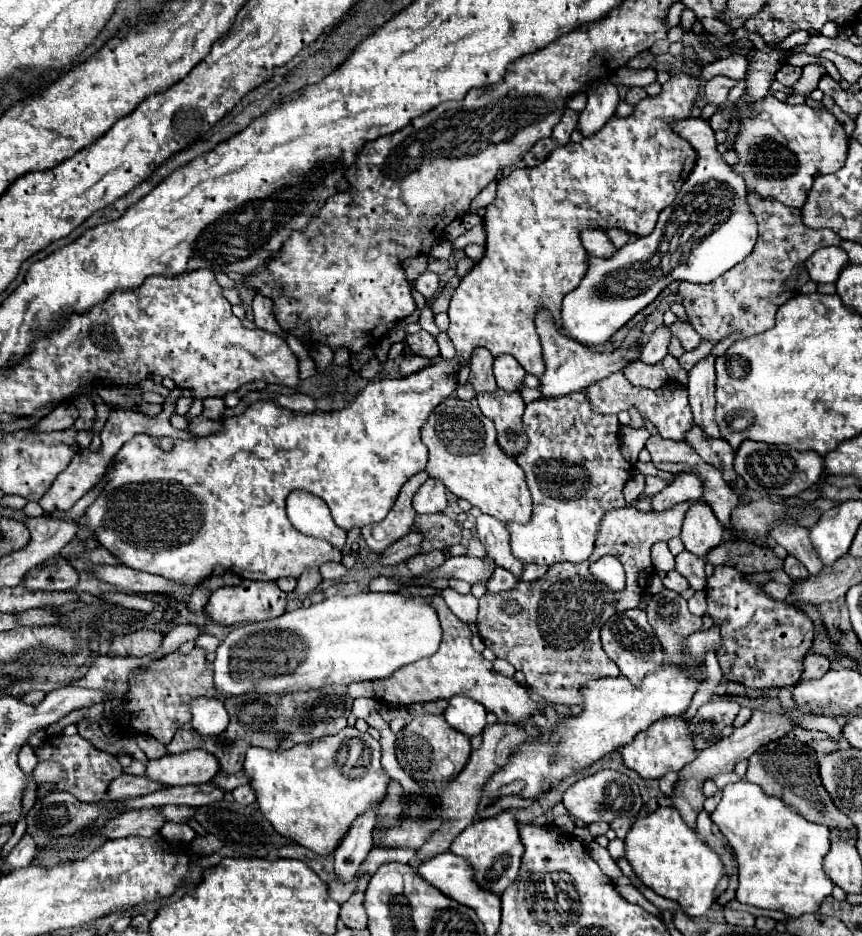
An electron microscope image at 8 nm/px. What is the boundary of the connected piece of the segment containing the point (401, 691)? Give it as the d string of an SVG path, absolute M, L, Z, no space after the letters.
M432 596L430 604L434 606L440 624L442 624L442 642L436 654L416 660L408 666L396 670L390 678L372 680L374 698L386 706L408 706L416 702L432 702L440 698L452 698L454 694L464 694L476 702L480 702L486 710L498 716L498 722L526 724L526 720L542 710L542 704L532 702L528 690L520 686L514 678L506 678L492 668L492 662L486 660L480 652L476 652L470 644L472 632L468 624L456 618L446 606L442 596Z

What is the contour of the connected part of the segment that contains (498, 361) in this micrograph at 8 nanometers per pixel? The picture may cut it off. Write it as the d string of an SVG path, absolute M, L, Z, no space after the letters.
M502 354L494 358L494 376L496 376L496 384L508 392L518 390L526 370L518 364L518 360L510 354Z

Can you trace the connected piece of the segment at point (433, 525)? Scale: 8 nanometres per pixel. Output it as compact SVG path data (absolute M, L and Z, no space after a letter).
M444 514L416 516L412 530L420 530L426 536L422 542L422 552L430 552L434 548L448 550L452 544L458 544L462 538L460 526Z

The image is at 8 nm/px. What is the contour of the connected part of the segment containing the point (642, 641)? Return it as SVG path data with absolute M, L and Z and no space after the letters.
M634 608L634 610L624 610L624 612L612 614L608 618L608 622L602 626L600 638L602 638L604 652L618 664L620 672L636 686L648 672L654 672L656 666L664 662L664 648L660 646L652 626L648 624L644 610Z

